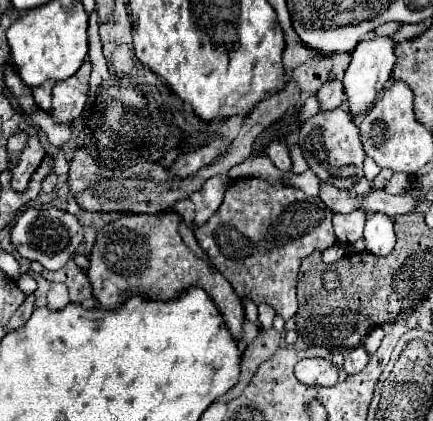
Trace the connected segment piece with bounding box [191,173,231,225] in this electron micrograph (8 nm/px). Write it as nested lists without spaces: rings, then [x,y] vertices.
[[[227,173],[215,175],[203,183],[199,191],[191,195],[191,201],[195,203],[195,225],[203,225],[221,205],[223,193],[227,191],[231,179]]]

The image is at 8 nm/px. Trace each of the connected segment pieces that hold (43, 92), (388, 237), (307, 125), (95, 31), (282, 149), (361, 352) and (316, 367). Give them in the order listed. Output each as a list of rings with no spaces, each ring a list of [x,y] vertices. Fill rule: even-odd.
[[[45,81],[45,85],[39,85],[37,89],[31,89],[37,107],[41,107],[43,111],[51,109],[51,87],[53,87],[53,83],[55,81]]]
[[[373,213],[365,223],[365,243],[367,251],[373,255],[387,255],[395,247],[393,219],[383,213]]]
[[[337,107],[329,113],[317,113],[309,121],[305,121],[299,133],[299,147],[303,149],[303,157],[309,169],[321,181],[331,183],[337,189],[351,189],[357,181],[361,181],[365,151],[359,139],[359,129],[345,109]]]
[[[93,11],[89,15],[89,59],[93,63],[93,71],[91,71],[91,89],[99,89],[99,85],[103,85],[105,81],[109,81],[109,69],[105,63],[105,57],[101,53],[101,41],[99,41],[99,25],[97,25],[97,13]]]
[[[273,141],[273,143],[267,147],[265,155],[273,161],[273,165],[275,165],[277,169],[281,169],[281,171],[291,171],[289,149],[287,149],[287,145],[285,145],[283,141]]]
[[[359,345],[357,349],[349,351],[349,355],[345,357],[345,363],[343,363],[343,369],[353,375],[353,373],[359,373],[369,361],[369,353],[365,353],[365,349]]]
[[[303,359],[295,365],[295,377],[305,385],[335,385],[337,367],[327,359]]]

